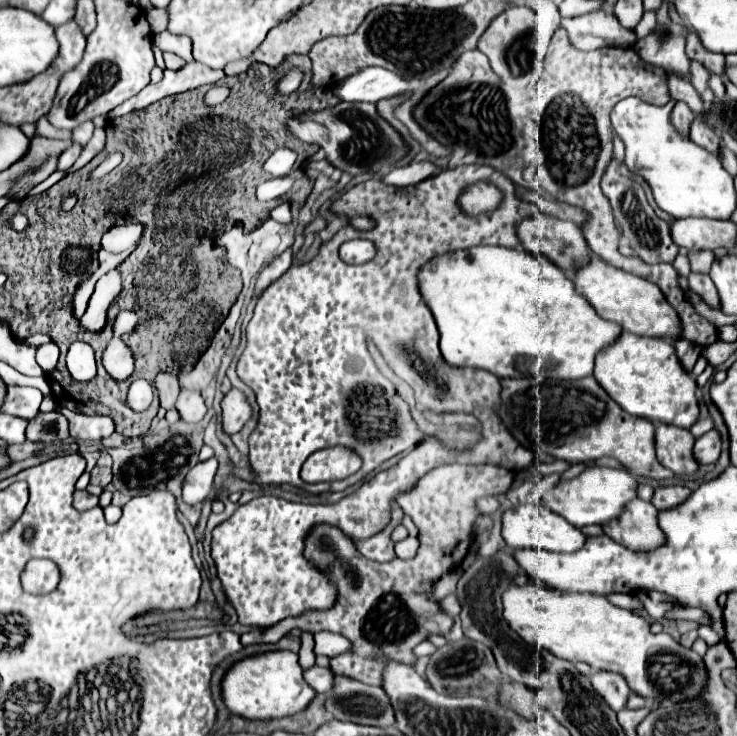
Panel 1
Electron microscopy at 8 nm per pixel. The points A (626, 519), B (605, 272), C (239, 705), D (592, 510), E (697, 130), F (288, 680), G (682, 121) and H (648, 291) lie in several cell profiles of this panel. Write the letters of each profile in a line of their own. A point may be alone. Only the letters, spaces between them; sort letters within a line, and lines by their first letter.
A
B H
C F
D
E
G

